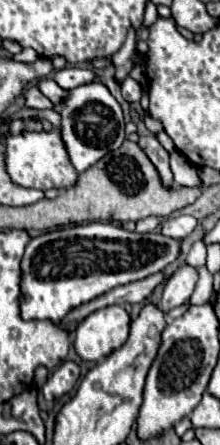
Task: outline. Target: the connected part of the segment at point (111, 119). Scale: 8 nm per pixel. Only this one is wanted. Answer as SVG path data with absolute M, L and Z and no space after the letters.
M43 78L37 88L55 104L55 110L63 116L61 134L67 146L69 158L77 172L87 170L97 160L101 160L107 152L117 150L125 140L125 120L123 110L111 92L101 82L91 82L77 86L73 90L63 90L55 80Z

